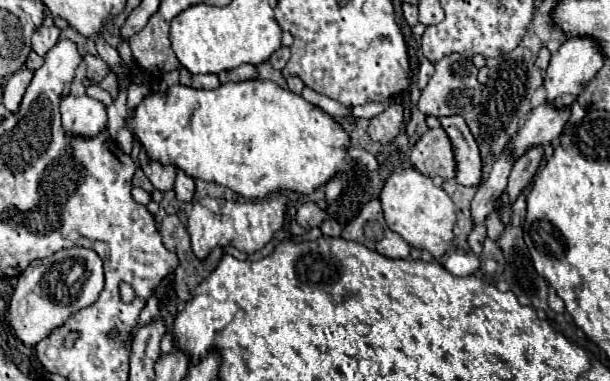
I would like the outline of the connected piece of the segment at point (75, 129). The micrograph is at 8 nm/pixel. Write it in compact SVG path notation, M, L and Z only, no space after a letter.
M89 95L65 97L61 101L61 117L65 133L85 139L99 135L107 125L107 109L103 107L103 103L91 99Z

